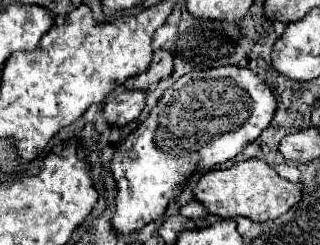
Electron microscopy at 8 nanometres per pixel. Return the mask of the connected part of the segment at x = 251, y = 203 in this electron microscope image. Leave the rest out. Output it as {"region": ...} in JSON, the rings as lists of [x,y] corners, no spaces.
{"region":[[[248,159],[228,169],[212,169],[200,177],[194,187],[194,199],[206,207],[210,215],[232,219],[244,215],[256,223],[276,219],[292,209],[302,197],[302,185],[282,179],[264,159]]]}

